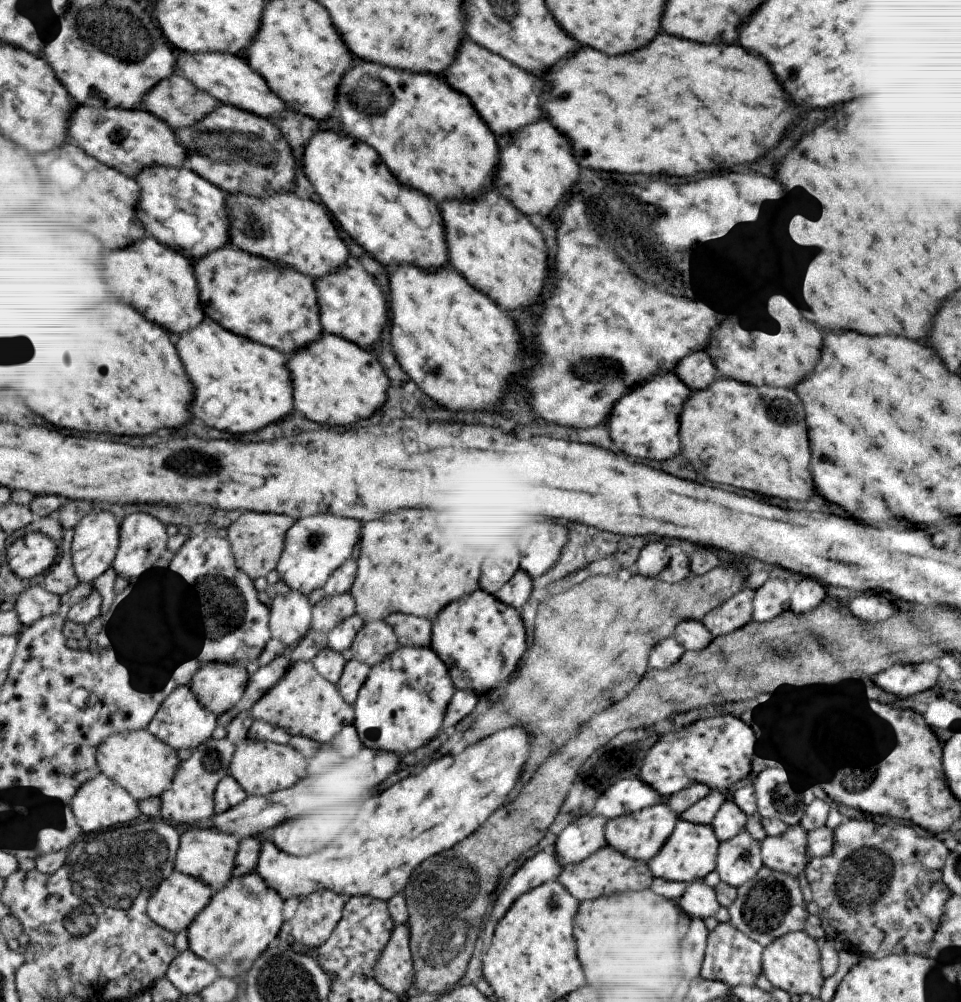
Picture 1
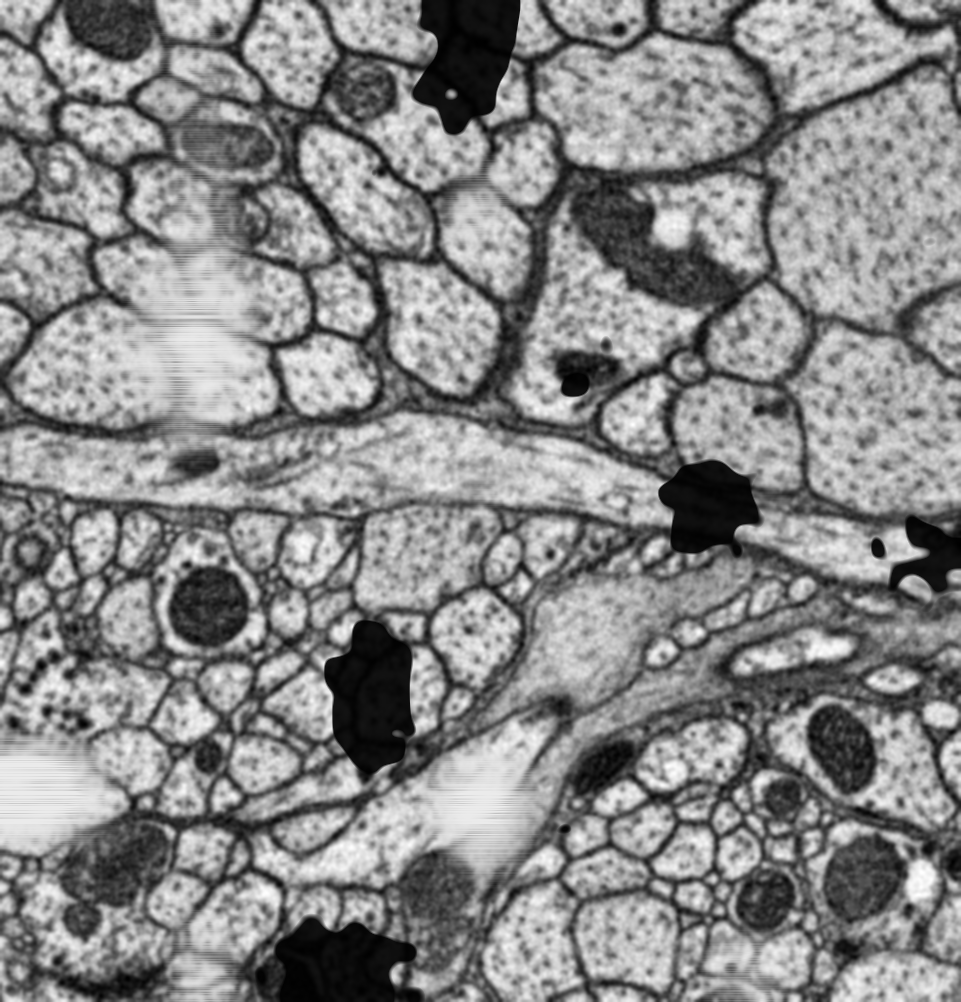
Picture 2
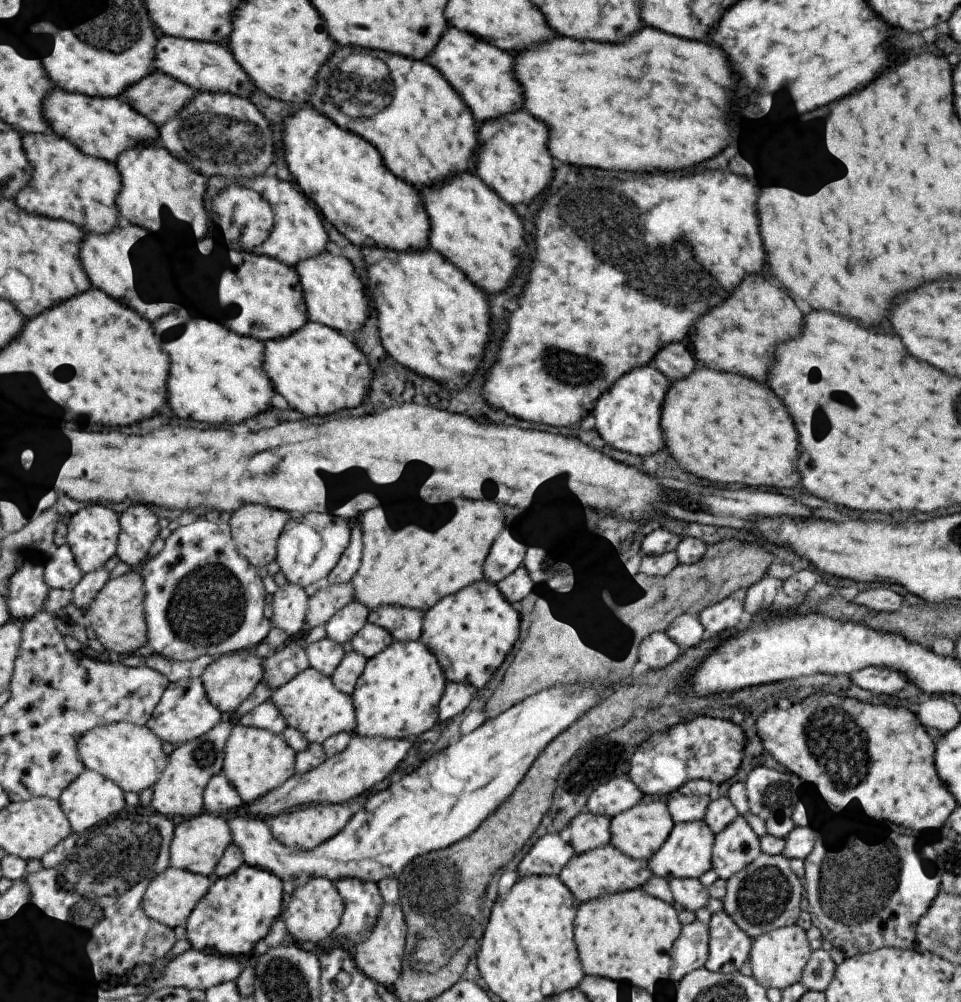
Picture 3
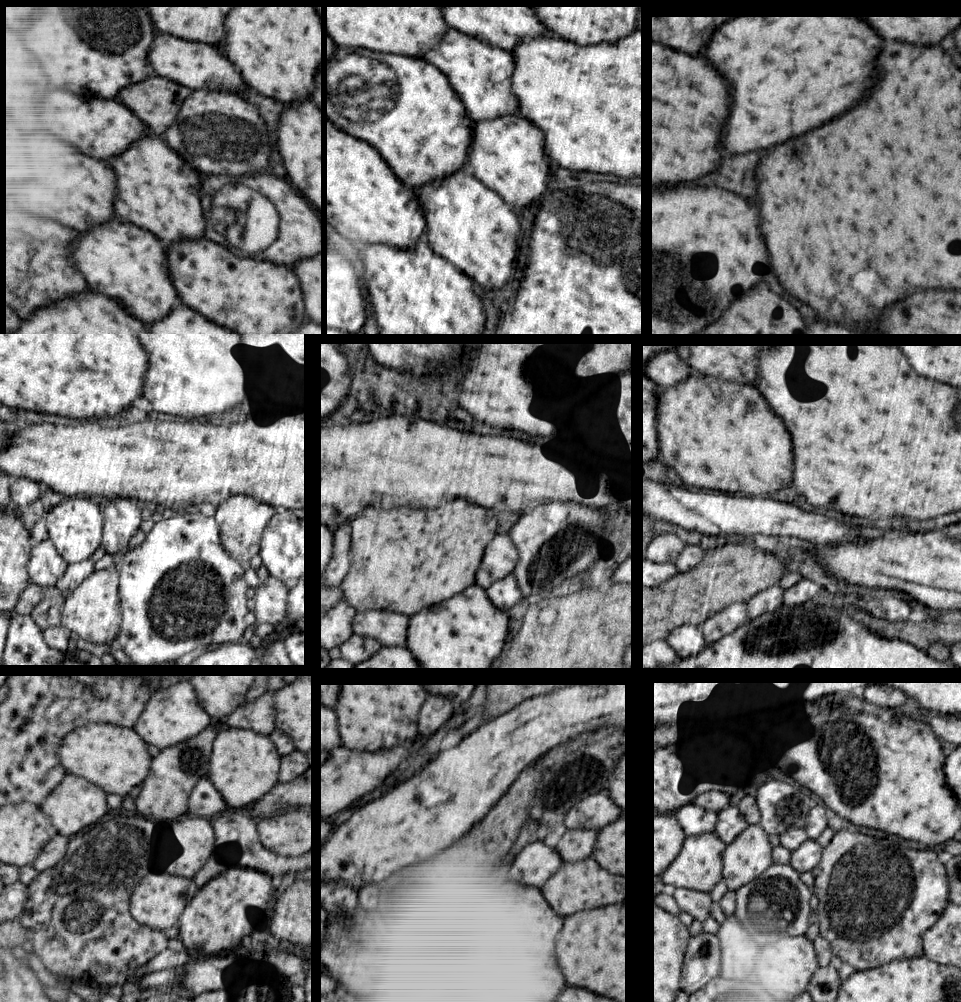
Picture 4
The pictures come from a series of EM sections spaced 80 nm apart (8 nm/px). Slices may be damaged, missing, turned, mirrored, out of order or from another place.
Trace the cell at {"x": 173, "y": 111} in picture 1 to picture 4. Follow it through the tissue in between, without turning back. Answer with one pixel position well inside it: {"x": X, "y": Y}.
{"x": 158, "y": 101}

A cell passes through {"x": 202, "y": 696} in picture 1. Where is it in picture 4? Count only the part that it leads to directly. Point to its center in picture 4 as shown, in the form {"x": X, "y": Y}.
{"x": 222, "y": 686}

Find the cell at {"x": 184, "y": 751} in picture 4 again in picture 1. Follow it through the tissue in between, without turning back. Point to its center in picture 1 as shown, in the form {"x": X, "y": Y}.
{"x": 192, "y": 799}

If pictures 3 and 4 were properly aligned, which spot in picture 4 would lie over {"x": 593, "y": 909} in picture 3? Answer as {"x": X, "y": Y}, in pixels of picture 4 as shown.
{"x": 576, "y": 925}

